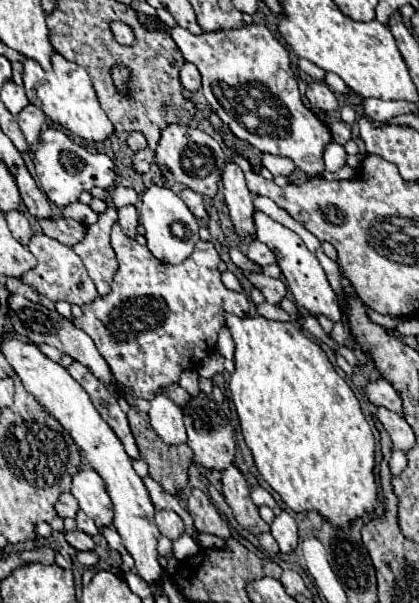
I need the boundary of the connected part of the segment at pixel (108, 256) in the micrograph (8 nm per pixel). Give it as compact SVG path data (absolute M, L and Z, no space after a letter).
M108 207L108 211L98 215L98 223L88 225L84 239L78 241L72 251L82 259L86 265L90 277L96 283L96 289L100 295L106 295L110 291L112 279L118 271L116 253L110 245L110 229L118 221L118 211Z

